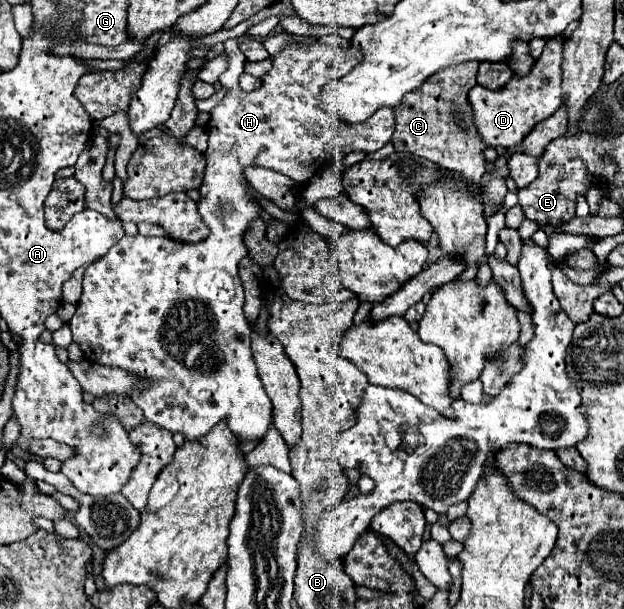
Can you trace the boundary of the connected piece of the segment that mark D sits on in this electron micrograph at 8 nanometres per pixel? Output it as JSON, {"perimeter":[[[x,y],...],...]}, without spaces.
{"perimeter":[[[555,36],[555,40],[549,40],[545,44],[543,54],[533,64],[527,76],[513,76],[501,90],[489,90],[479,84],[471,88],[469,100],[471,106],[475,108],[475,122],[479,134],[483,136],[483,142],[487,142],[493,148],[519,146],[523,136],[527,136],[527,132],[531,132],[531,128],[535,128],[539,120],[545,120],[547,116],[559,110],[563,102],[561,62],[563,62],[563,38]]]}

